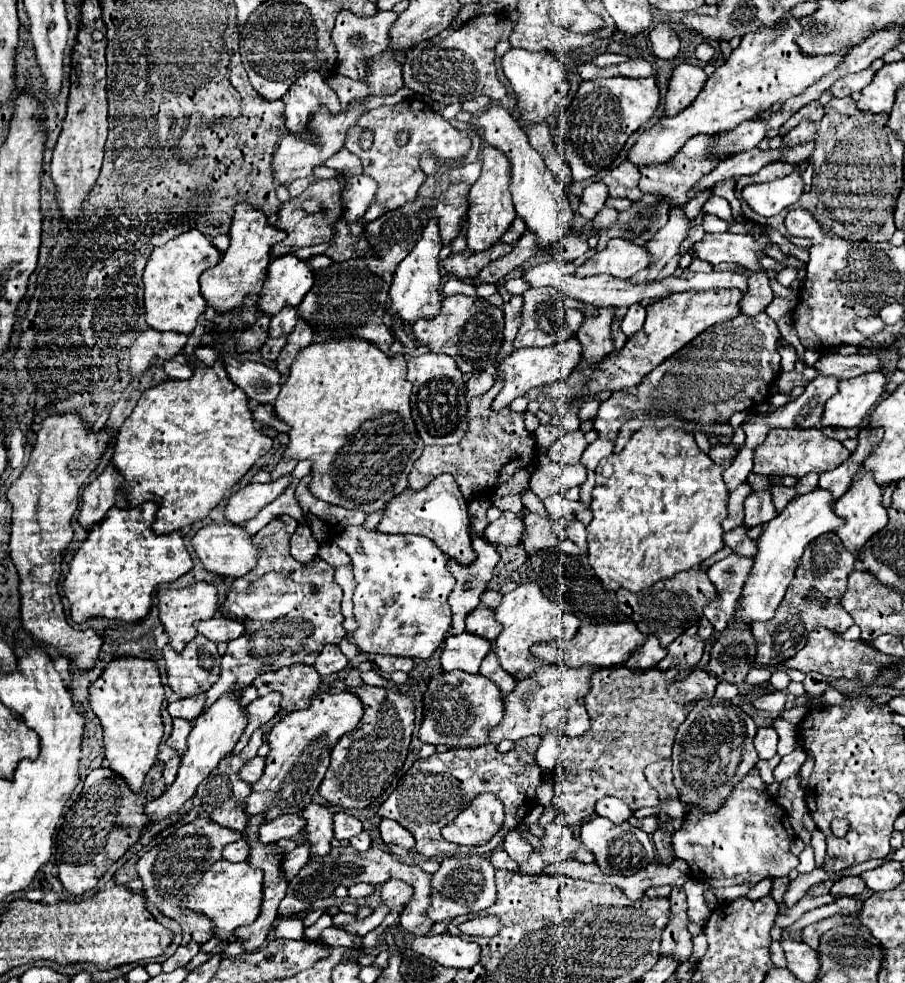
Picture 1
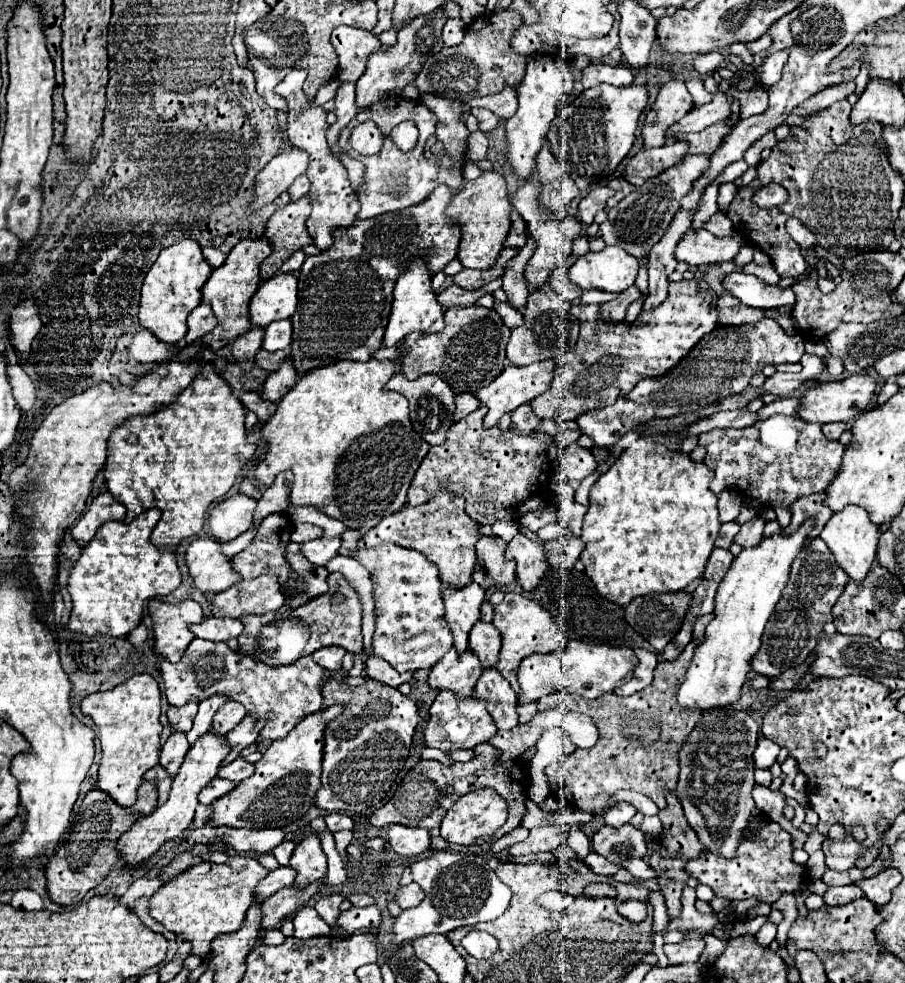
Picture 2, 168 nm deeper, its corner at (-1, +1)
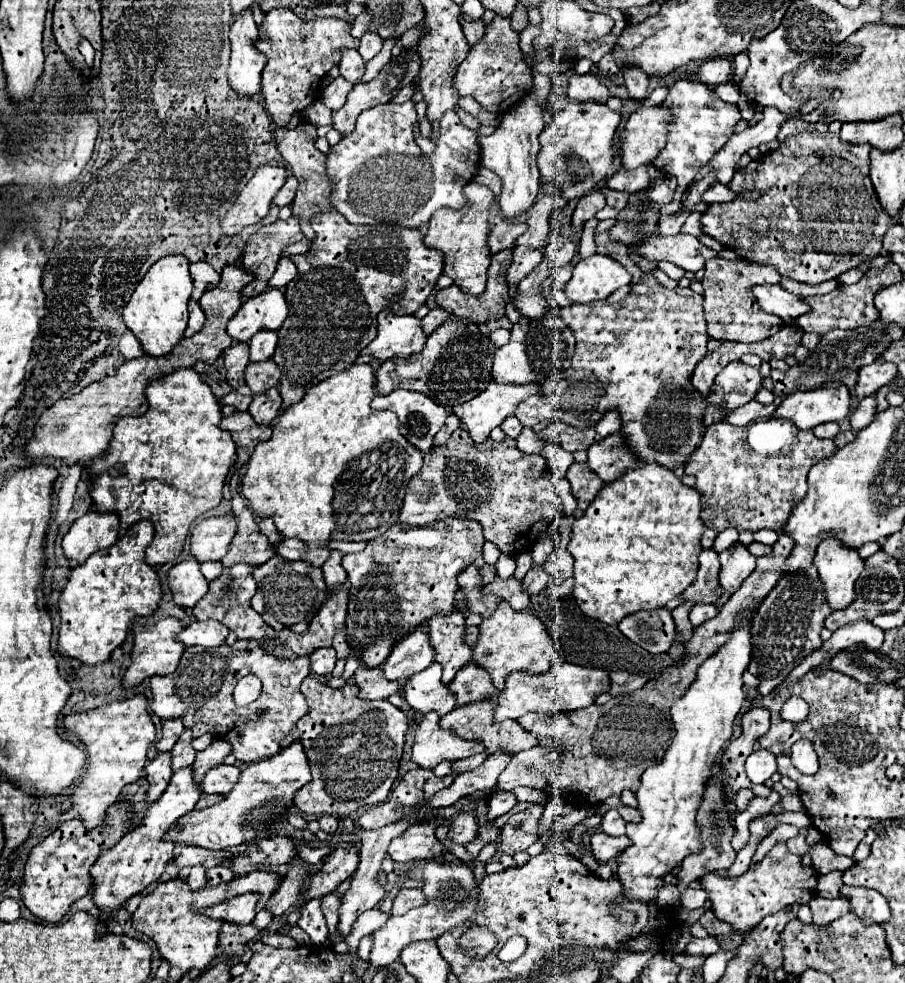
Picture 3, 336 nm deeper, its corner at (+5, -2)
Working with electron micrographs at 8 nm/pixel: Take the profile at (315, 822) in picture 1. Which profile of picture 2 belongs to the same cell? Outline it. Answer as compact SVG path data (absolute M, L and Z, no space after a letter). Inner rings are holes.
M307 833L303 837L303 841L293 851L293 857L291 857L289 865L297 871L293 887L303 889L305 885L311 885L311 883L325 877L327 857L325 857L325 853L321 849L321 843L319 843L319 837L315 833Z

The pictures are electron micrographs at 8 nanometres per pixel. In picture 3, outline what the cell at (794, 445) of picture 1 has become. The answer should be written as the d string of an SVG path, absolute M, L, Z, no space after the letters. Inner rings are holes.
M769 418L769 420L755 420L743 428L731 426L727 422L717 422L709 426L703 434L701 444L693 454L687 458L685 472L697 478L695 488L701 492L703 512L701 518L705 526L717 528L719 532L735 526L737 530L761 530L771 528L781 532L785 528L785 520L789 520L789 512L797 500L805 498L807 492L807 474L813 464L825 460L835 452L833 440L815 438L811 430L799 430L793 422L783 418Z

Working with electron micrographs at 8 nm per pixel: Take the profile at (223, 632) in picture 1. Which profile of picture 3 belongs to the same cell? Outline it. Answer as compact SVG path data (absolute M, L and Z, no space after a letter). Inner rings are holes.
M205 620L205 622L193 622L189 624L177 640L185 646L219 646L225 642L229 634L229 628L223 626L217 620Z

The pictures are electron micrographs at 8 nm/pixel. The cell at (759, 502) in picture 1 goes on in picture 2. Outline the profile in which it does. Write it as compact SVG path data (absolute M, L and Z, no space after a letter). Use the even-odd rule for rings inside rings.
M755 517L751 521L747 521L745 525L741 525L739 533L735 535L735 543L741 545L743 549L747 547L755 547L759 545L759 541L763 539L763 527L765 527L765 521L761 517Z

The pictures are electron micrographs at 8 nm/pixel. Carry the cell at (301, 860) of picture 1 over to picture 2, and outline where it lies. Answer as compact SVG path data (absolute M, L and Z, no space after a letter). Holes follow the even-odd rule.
M279 867L279 869L271 871L269 877L259 881L259 885L253 889L255 901L261 901L261 899L269 897L271 893L275 893L283 887L293 885L293 879L295 879L295 869L291 869L291 867Z

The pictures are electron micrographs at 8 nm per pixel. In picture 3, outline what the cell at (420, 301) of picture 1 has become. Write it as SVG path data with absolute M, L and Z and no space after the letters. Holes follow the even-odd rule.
M385 308L379 316L375 340L361 352L377 358L379 362L393 356L407 358L421 352L425 346L427 334L421 328L421 320L413 314L395 314L391 308Z

